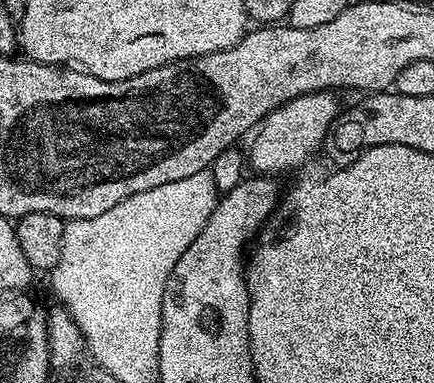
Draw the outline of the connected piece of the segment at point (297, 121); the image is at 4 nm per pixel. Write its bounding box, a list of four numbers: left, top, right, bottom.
[248,91,339,174]

